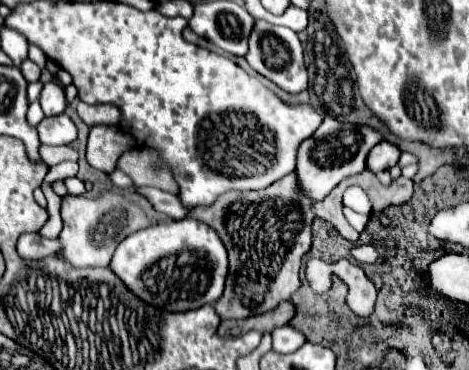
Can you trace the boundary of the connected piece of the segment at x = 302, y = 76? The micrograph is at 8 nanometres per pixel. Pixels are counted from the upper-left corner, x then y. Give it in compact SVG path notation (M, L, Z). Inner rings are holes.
M256 21L250 35L250 51L246 55L246 61L254 71L276 83L286 93L298 95L308 89L308 73L302 57L302 43L298 35L288 27L276 27L266 21Z

